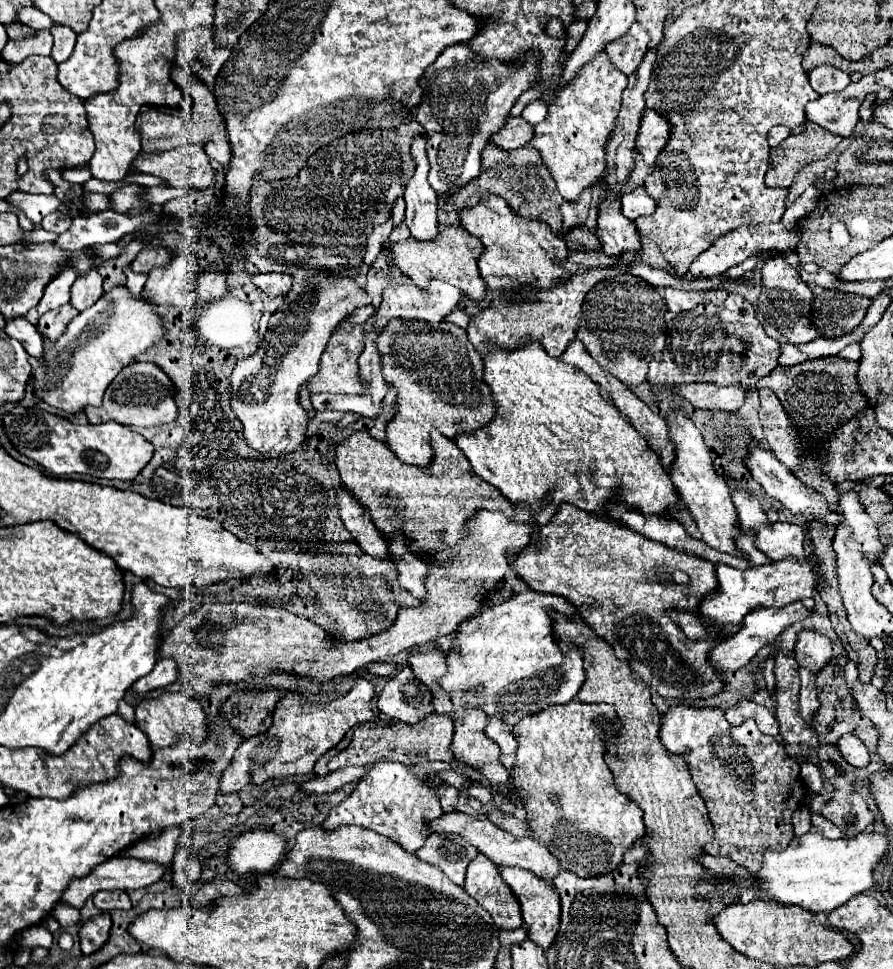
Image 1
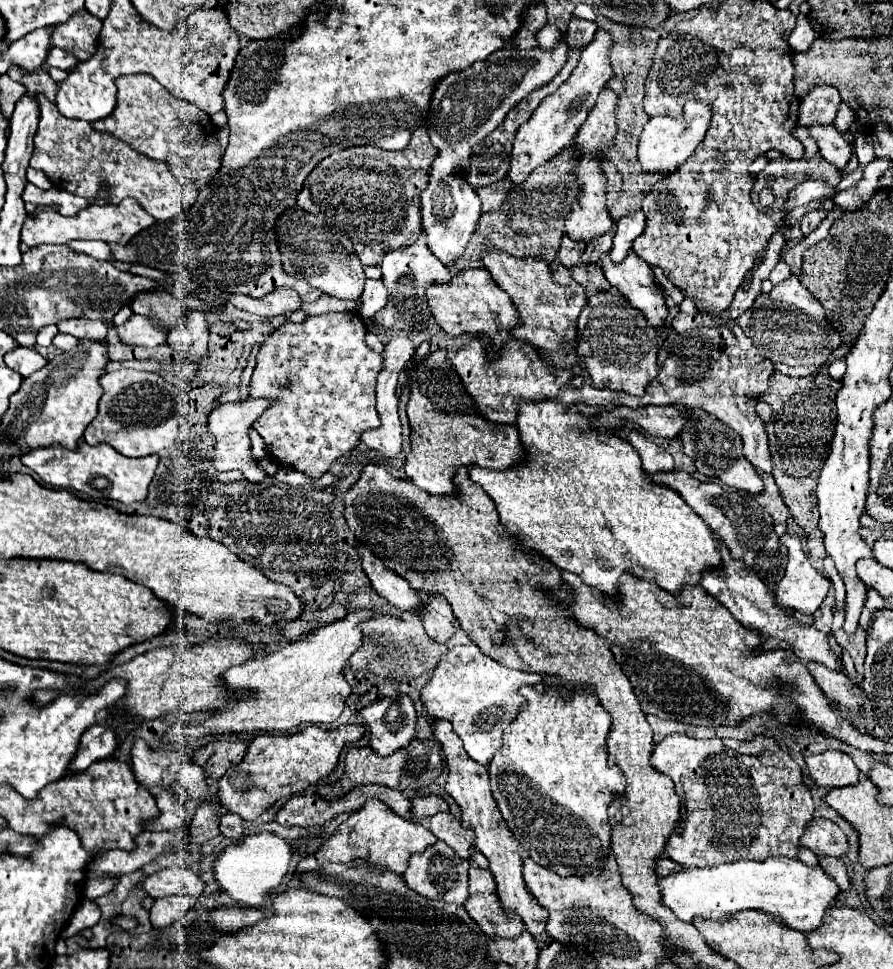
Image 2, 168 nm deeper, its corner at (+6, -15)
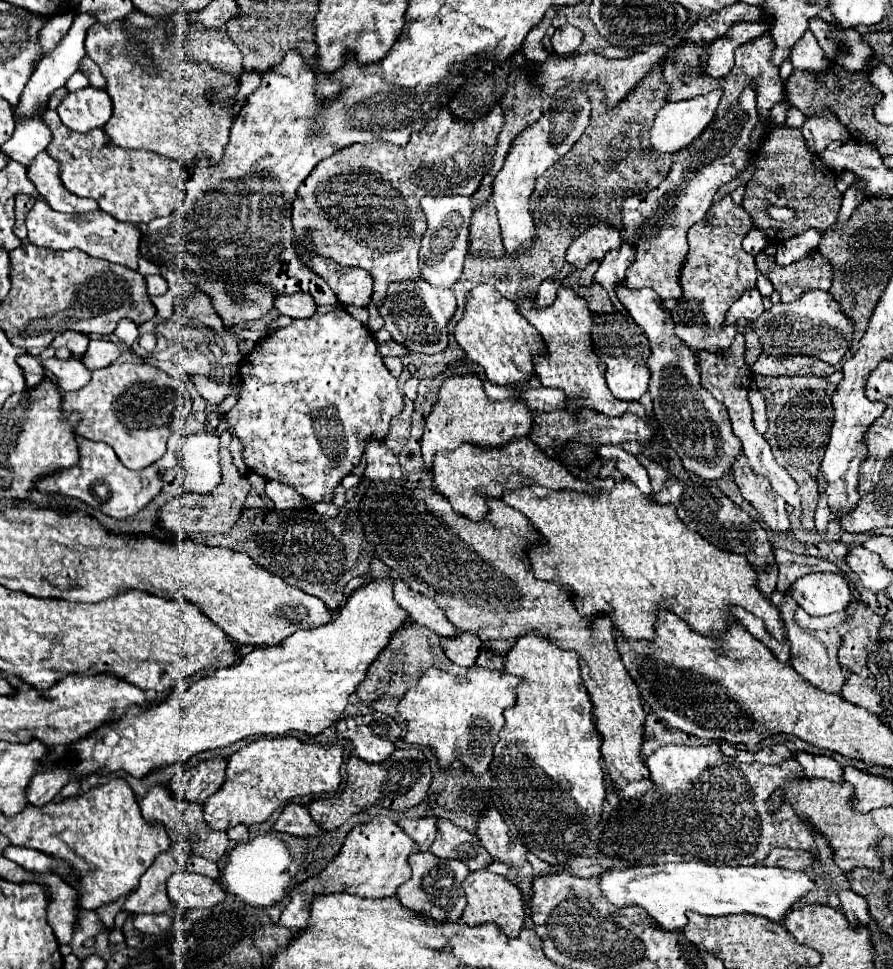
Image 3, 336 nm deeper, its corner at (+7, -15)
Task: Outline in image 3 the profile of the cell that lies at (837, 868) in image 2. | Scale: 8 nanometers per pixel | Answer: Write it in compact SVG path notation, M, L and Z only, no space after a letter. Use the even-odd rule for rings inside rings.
M839 892L839 900L851 926L869 926L871 916L869 916L865 898L861 898L855 892Z

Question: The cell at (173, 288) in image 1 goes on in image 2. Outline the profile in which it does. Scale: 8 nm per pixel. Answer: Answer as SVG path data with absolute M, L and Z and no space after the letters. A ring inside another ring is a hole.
M132 314L122 326L118 326L118 336L126 344L138 346L158 346L168 342L168 330L160 330L154 318L140 314Z

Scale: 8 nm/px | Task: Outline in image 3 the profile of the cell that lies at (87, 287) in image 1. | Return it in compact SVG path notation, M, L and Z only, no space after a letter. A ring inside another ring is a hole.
M63 332L61 336L57 336L51 346L57 350L61 346L65 346L73 356L81 356L81 352L85 352L89 344L89 338L87 336L81 336L79 332Z

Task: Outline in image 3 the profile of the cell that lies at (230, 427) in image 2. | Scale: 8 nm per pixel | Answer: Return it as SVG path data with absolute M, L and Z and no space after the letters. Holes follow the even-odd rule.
M203 430L189 434L179 452L179 458L185 470L185 492L207 494L221 480L217 434L205 434Z

